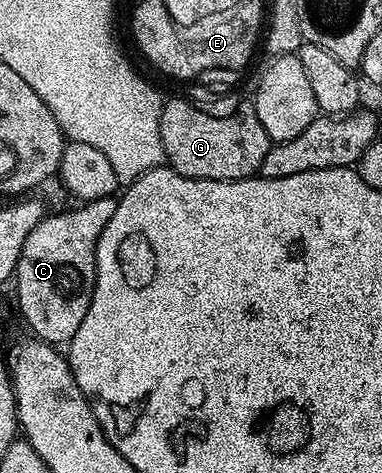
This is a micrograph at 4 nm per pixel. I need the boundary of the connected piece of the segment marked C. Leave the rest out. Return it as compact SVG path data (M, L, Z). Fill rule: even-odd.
M101 198L75 205L75 210L62 210L46 217L28 232L16 271L18 310L30 325L29 333L51 344L69 344L76 336L88 304L92 300L96 280L96 244L104 224L116 212L114 198Z

